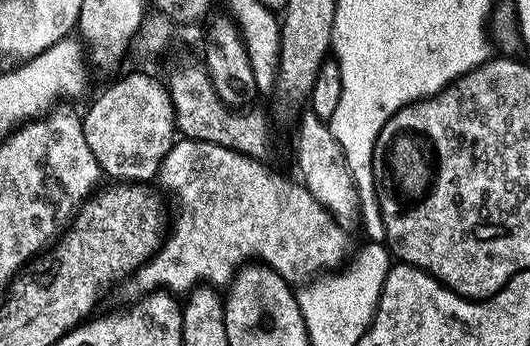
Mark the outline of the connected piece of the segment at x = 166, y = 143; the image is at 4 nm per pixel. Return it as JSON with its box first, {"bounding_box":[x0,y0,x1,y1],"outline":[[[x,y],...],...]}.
{"bounding_box":[83,75,179,185],"outline":[[[129,75],[109,87],[83,119],[87,145],[110,180],[149,185],[161,174],[161,166],[179,141],[176,109],[169,88],[149,75]]]}

